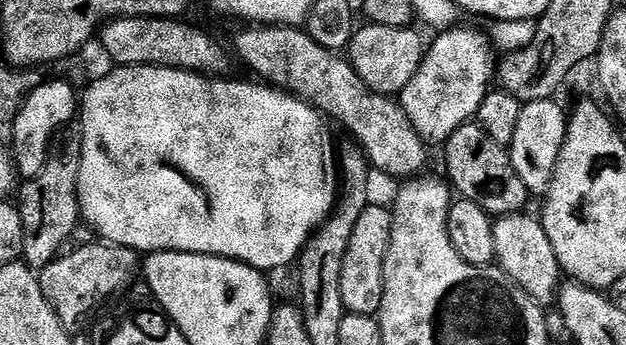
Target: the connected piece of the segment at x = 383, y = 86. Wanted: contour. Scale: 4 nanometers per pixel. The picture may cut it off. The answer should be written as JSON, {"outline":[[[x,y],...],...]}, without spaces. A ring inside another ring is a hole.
{"outline":[[[370,23],[354,31],[353,40],[347,49],[347,59],[372,92],[393,98],[405,89],[411,78],[415,78],[427,51],[426,41],[421,41],[417,31],[416,27],[396,28]]]}

